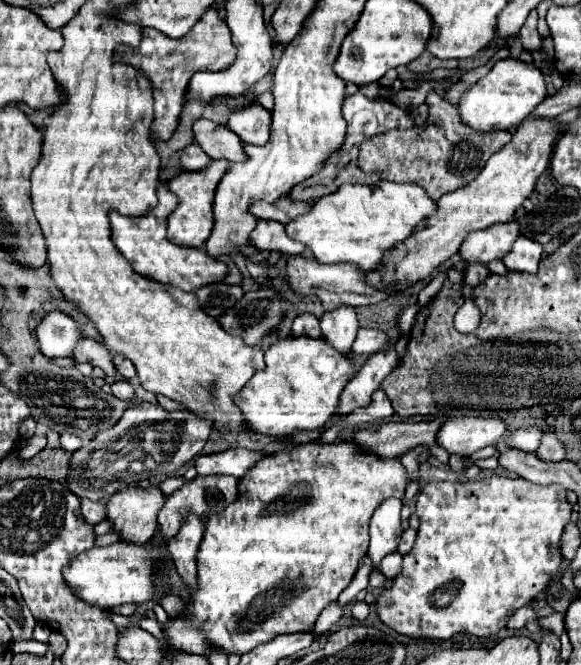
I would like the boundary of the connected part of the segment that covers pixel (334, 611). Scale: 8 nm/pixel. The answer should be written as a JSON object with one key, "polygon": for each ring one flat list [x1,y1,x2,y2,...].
{"polygon":[[334,600,332,604,328,604,328,606,324,608,324,612,318,616,316,626,314,626,314,628,318,630,318,636,324,634,324,632,328,632,342,616,344,616,344,606,338,604,338,600]]}

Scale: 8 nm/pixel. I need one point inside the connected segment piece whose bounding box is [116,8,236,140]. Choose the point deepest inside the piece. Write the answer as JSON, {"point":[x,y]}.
{"point":[169,63]}

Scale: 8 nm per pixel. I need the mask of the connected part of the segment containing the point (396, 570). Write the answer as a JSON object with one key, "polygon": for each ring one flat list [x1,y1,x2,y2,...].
{"polygon":[[394,552,394,554,388,554,382,562,382,566,378,568,386,578,396,578,400,574,400,568,402,568,402,554,400,552]]}

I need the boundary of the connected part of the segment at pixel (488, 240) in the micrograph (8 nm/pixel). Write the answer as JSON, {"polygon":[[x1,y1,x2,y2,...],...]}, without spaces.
{"polygon":[[506,222,506,224,494,224,486,230,478,230,466,238,460,246,460,254,466,262,490,262,504,258,514,242,520,236,520,224,518,222]]}

